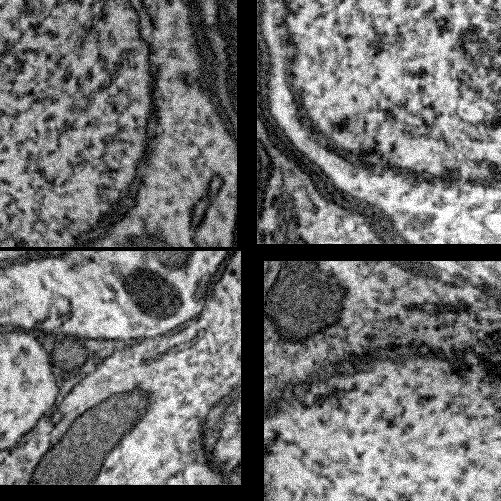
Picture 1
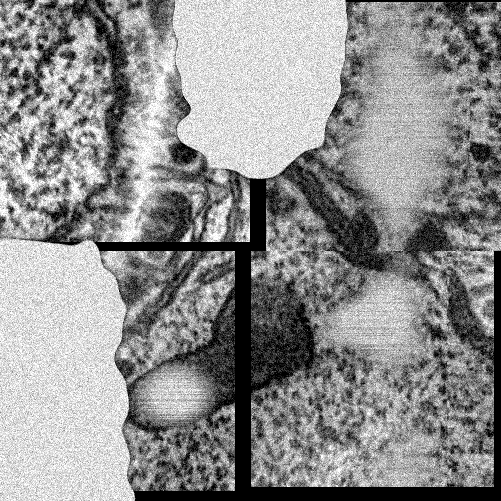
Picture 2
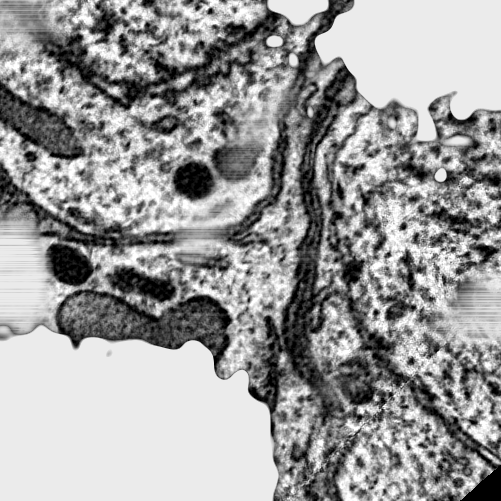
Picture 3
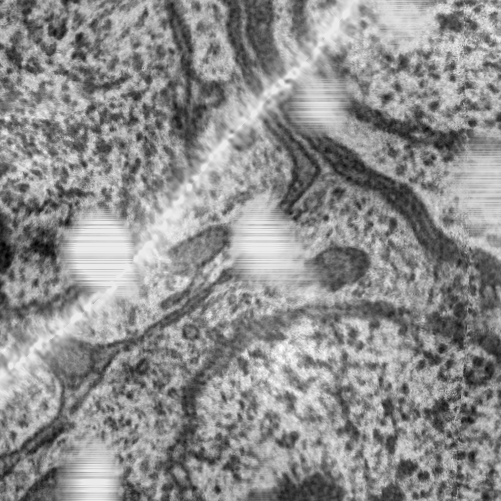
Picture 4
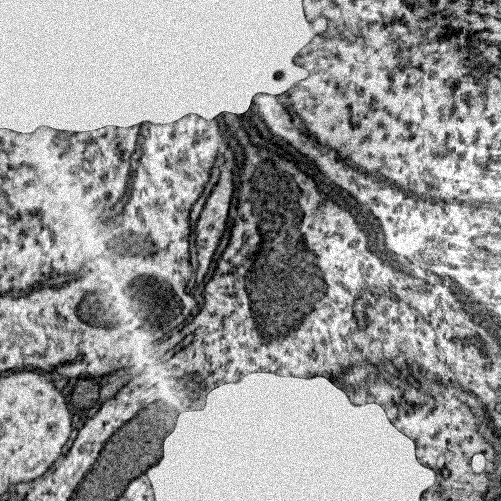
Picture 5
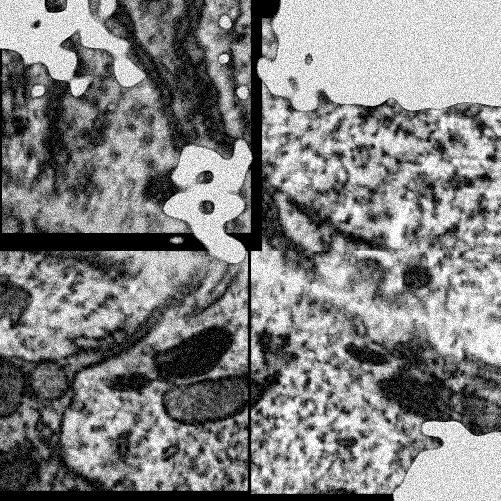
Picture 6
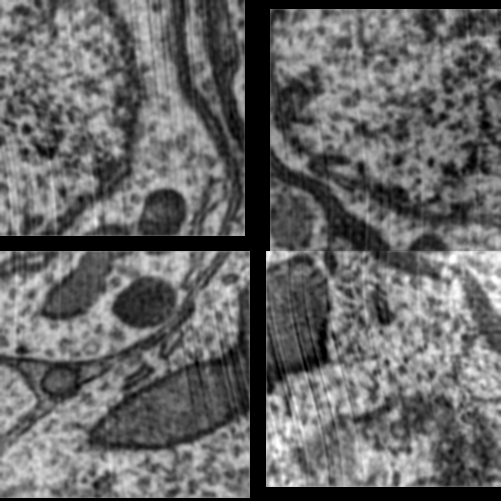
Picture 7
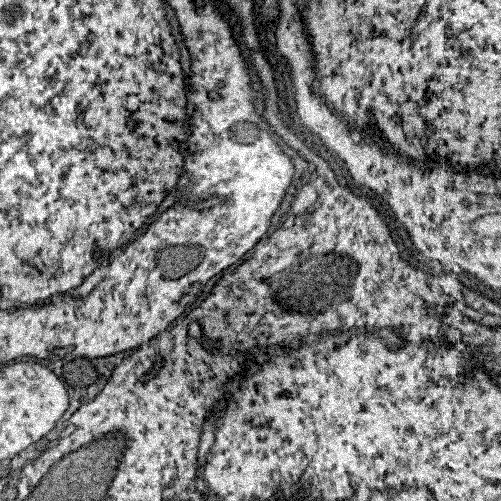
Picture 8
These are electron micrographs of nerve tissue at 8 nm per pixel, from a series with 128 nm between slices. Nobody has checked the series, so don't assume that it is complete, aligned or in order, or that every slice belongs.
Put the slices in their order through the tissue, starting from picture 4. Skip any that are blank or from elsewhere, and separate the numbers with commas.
4, 8, 1, 5, 7, 2, 3, 6

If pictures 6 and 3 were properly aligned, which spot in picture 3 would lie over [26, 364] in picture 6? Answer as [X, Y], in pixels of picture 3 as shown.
[14, 191]

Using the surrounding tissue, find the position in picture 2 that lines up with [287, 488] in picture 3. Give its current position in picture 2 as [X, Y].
[438, 370]

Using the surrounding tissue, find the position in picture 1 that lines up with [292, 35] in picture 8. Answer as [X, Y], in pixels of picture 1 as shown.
[287, 26]

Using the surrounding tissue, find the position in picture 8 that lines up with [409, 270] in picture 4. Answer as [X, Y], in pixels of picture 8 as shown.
[401, 276]

